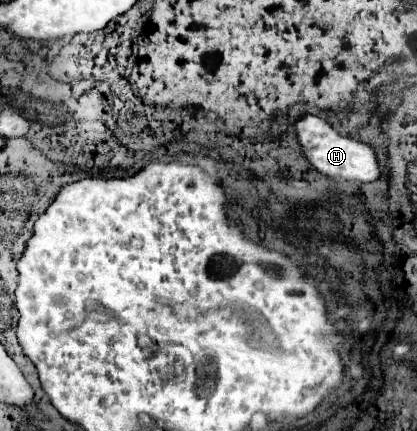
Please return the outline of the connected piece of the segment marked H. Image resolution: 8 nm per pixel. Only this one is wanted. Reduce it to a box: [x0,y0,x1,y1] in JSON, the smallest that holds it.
[294,115,380,181]

